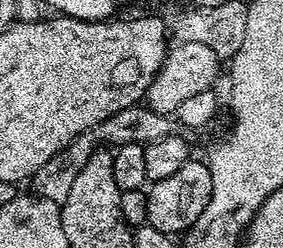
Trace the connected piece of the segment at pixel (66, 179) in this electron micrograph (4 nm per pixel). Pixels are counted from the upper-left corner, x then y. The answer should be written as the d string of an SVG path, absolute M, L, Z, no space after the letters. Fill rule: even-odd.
M136 105L126 107L117 113L113 113L103 123L98 123L96 127L90 127L85 133L73 137L65 149L61 149L37 173L33 173L29 180L30 194L45 201L53 201L62 205L65 197L69 197L69 189L73 189L73 181L77 181L77 173L89 161L89 157L100 145L110 145L112 148L120 147L126 143L142 143L144 145L153 141L161 141L161 137L172 134L173 123L168 116L162 115L152 110L146 105Z

